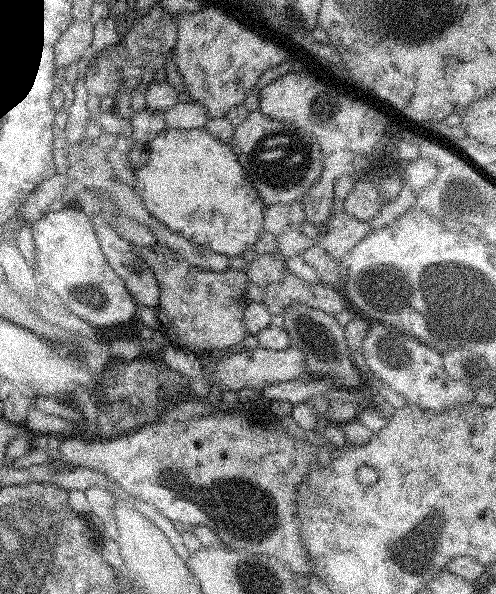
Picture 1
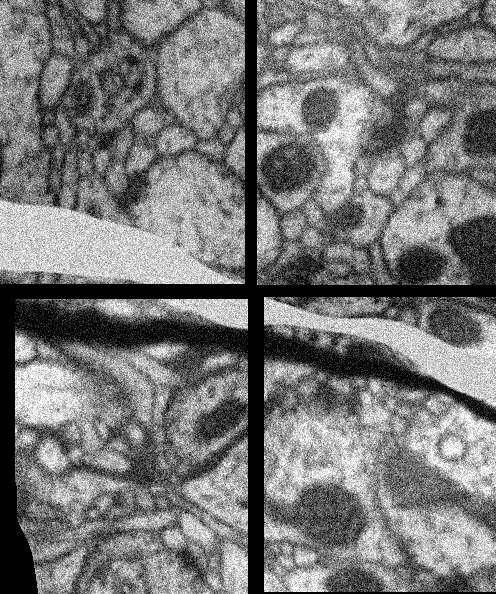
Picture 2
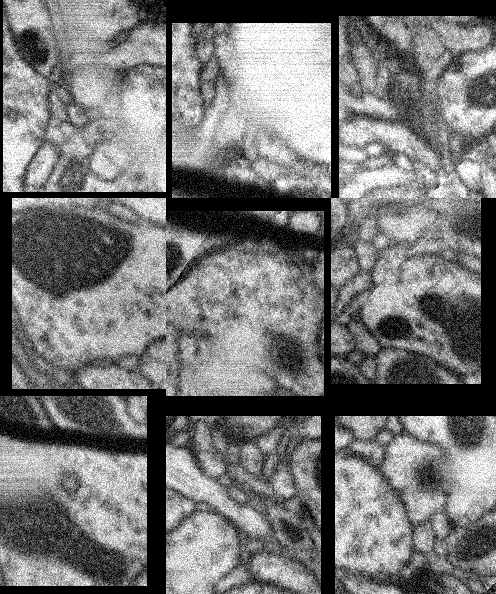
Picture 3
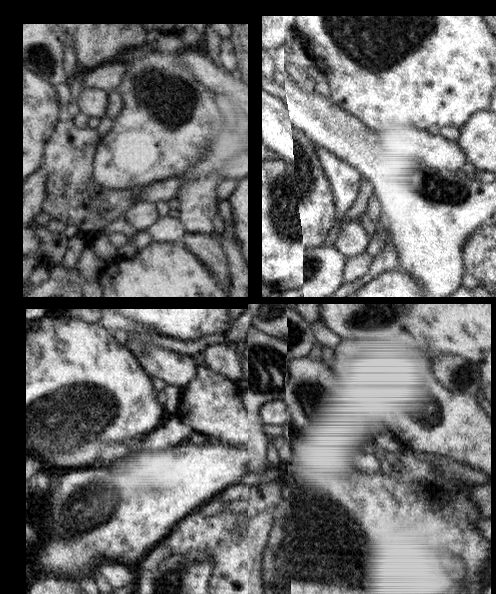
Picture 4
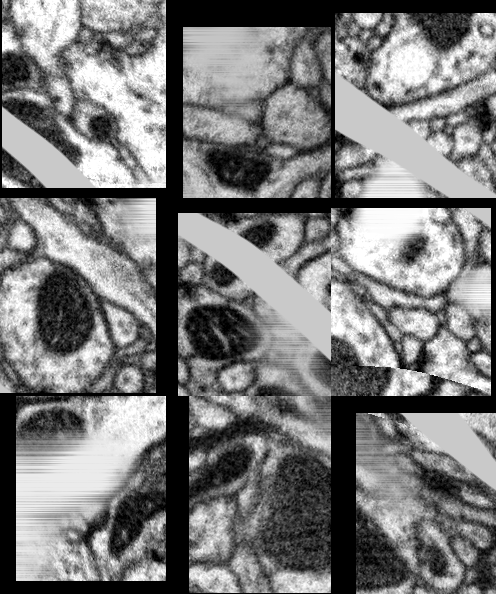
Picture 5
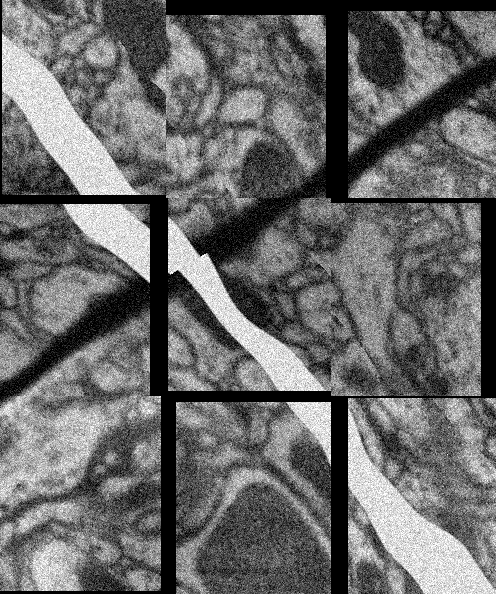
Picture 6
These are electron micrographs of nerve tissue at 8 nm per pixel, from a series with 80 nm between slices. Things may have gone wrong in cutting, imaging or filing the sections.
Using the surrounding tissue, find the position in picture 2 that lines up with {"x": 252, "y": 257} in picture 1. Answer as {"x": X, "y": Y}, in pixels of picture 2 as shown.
{"x": 281, "y": 268}

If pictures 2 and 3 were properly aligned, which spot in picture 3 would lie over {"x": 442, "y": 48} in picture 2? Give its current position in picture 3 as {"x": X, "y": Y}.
{"x": 96, "y": 381}

